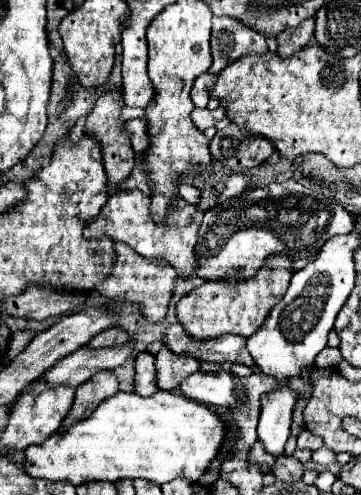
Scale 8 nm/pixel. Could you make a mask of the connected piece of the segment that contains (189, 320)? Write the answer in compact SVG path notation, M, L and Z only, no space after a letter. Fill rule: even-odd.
M277 255L265 261L265 265L257 271L255 277L241 281L241 285L225 285L225 281L205 281L195 287L191 293L179 299L177 317L185 331L195 339L211 339L221 337L225 333L235 333L243 337L251 337L269 315L273 305L285 295L289 281L293 277L293 257Z

